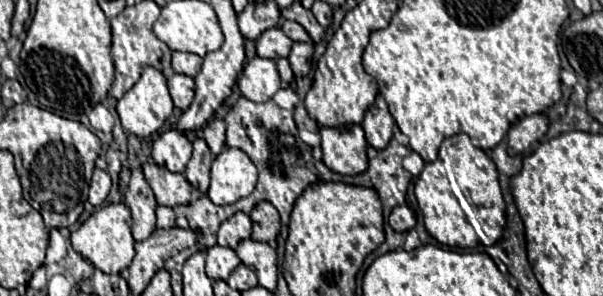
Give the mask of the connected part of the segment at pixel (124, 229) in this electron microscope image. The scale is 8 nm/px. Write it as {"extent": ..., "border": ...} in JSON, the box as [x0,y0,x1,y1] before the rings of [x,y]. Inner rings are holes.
{"extent":[71,203,135,273],"border":[[[109,203],[97,209],[77,231],[71,233],[73,249],[85,259],[89,259],[103,273],[119,273],[121,269],[125,269],[135,255],[133,243],[135,241],[131,235],[131,211],[125,203]]]}

